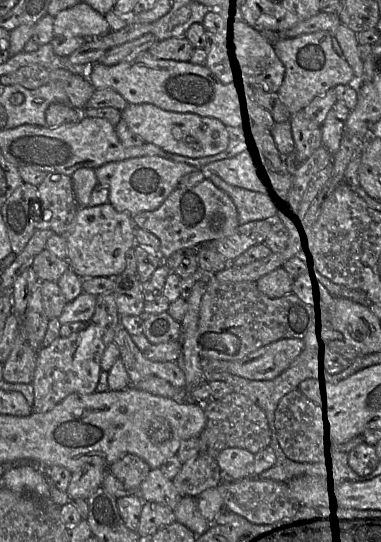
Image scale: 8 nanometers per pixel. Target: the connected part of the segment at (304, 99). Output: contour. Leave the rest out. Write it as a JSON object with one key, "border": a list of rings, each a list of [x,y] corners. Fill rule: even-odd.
{"border":[[[319,31],[295,38],[280,39],[273,45],[276,55],[286,69],[278,94],[292,115],[303,111],[314,98],[328,90],[340,84],[349,85],[354,80],[353,69],[346,59],[335,51],[332,38],[329,31]]]}

